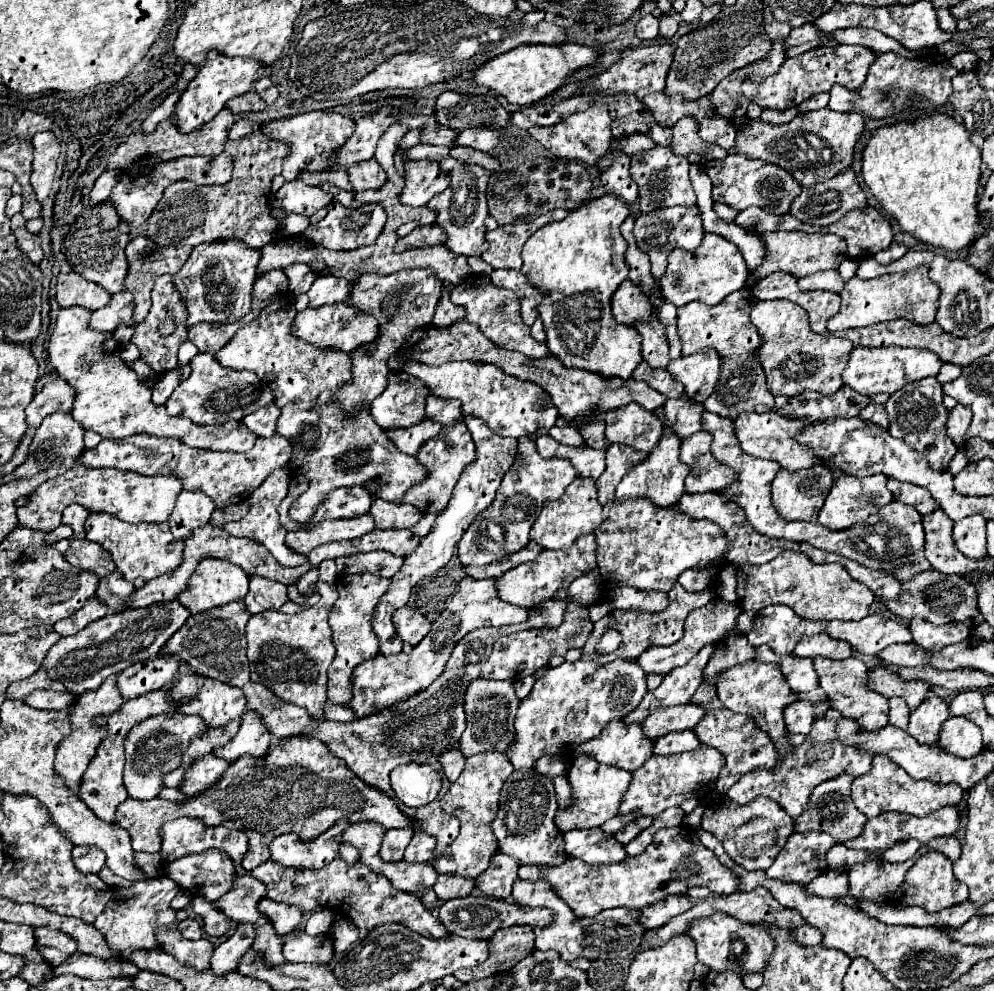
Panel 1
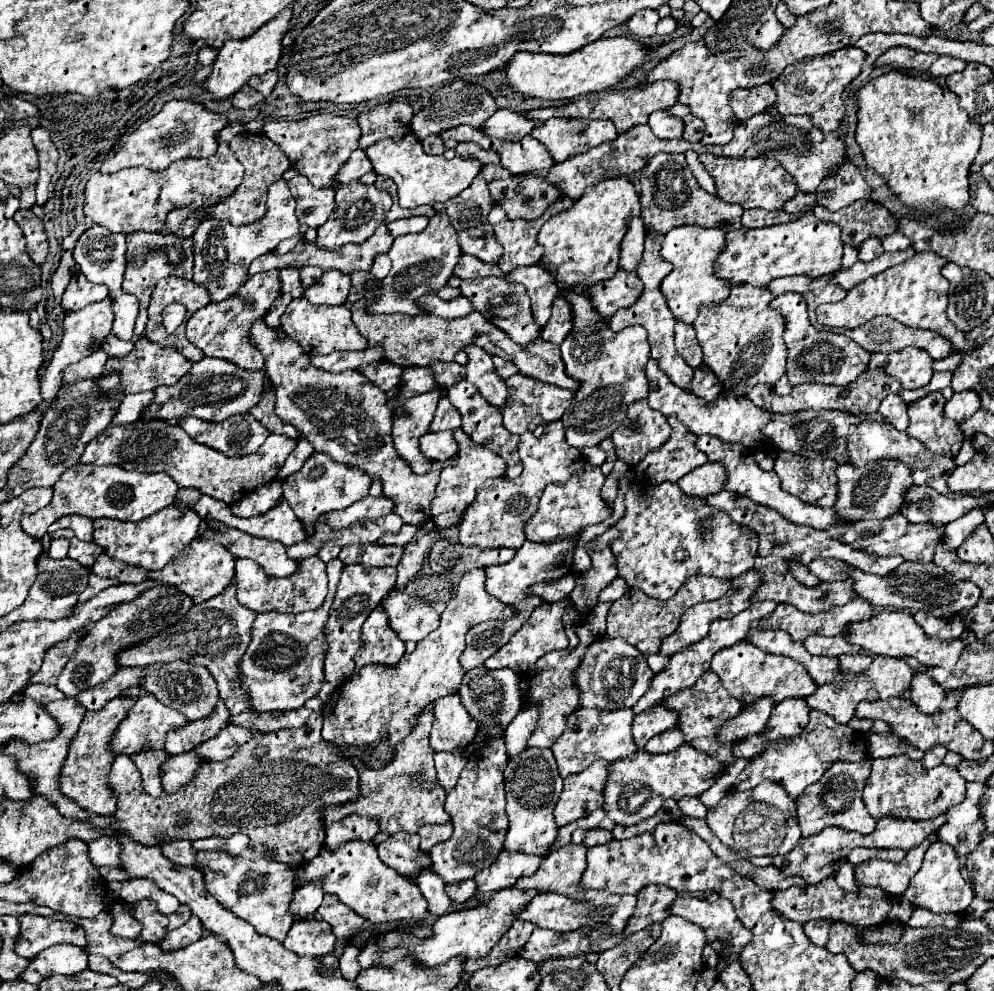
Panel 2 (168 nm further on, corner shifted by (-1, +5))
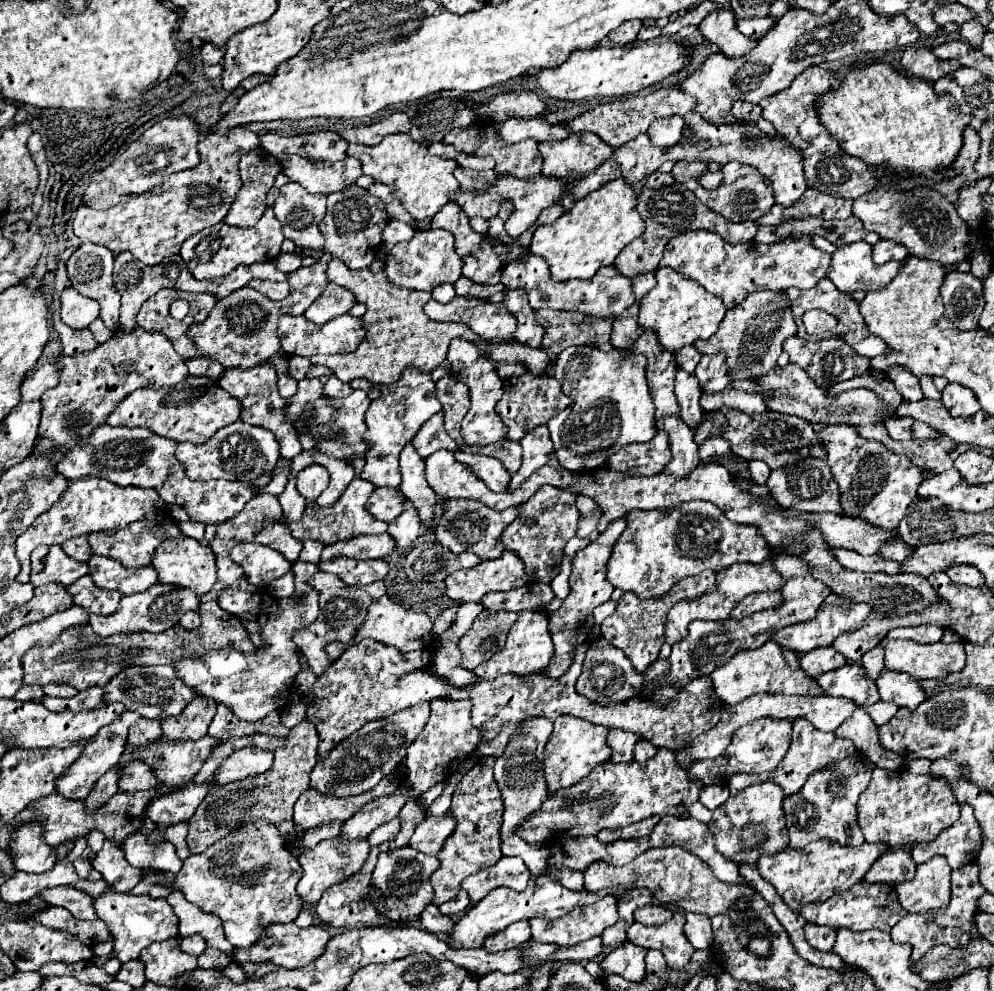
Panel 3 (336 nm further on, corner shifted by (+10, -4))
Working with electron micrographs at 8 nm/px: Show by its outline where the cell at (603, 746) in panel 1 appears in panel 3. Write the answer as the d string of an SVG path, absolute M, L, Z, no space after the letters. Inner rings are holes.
M560 716L554 722L552 736L544 748L544 776L552 794L562 788L570 788L572 784L586 778L596 766L612 758L612 750L606 742L608 732L610 728L600 728L600 724L588 724L588 720L580 720L574 716Z

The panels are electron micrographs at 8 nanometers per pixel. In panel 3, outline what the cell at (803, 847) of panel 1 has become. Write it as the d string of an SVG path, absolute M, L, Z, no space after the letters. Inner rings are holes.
M816 840L808 844L808 848L794 850L786 848L784 852L778 852L774 856L760 856L758 860L758 872L764 880L768 880L780 898L794 910L798 912L798 902L814 902L814 900L826 900L838 890L848 890L852 884L860 882L868 868L888 852L884 844L862 844L860 848L854 846L838 846L832 844L830 840Z

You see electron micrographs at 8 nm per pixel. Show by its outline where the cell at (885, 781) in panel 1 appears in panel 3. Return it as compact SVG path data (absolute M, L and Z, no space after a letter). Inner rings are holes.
M876 768L868 788L858 800L858 824L866 842L886 842L892 850L912 842L930 842L940 830L948 828L960 816L960 806L952 796L946 780L932 780L928 774L912 774L906 768L900 772L884 772Z

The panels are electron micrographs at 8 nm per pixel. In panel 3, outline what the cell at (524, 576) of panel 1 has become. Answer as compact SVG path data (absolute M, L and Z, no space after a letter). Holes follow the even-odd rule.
M504 552L498 560L484 560L476 568L460 570L446 578L446 594L460 602L480 602L488 592L512 590L530 584L524 562L512 552Z

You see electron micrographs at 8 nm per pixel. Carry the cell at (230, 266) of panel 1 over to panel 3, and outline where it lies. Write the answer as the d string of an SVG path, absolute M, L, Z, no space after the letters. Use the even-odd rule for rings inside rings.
M272 187L267 194L267 206L264 216L252 226L252 228L228 228L226 224L216 224L212 228L206 228L204 232L198 232L196 236L190 236L184 240L180 256L188 264L192 276L196 280L216 280L232 272L232 268L240 264L256 264L256 262L270 262L280 254L280 244L284 240L280 222L274 216L272 204L279 196L279 189Z

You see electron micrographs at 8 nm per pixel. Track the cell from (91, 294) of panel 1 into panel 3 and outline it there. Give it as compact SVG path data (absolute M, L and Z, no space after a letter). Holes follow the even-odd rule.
M68 286L62 292L60 300L62 300L60 318L62 318L64 324L68 324L74 330L86 328L90 322L94 322L98 318L98 312L100 312L98 302L78 294L76 288L72 288L72 286Z

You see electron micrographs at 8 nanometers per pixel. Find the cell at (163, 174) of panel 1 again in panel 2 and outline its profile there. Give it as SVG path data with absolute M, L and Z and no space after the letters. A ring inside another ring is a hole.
M229 123L219 133L219 146L215 155L207 159L181 159L167 167L167 171L153 173L145 167L131 167L111 175L93 173L85 187L85 217L93 223L107 227L111 233L133 233L133 231L147 231L147 233L173 233L177 237L193 237L201 217L205 215L203 209L221 203L223 199L231 197L231 193L239 187L243 179L243 165L231 153L229 142L243 131L243 123ZM173 209L189 209L189 217L175 229L167 229L167 213Z

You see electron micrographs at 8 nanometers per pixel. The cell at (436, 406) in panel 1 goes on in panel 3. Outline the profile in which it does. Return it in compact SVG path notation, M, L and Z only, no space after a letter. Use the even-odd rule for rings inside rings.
M438 412L438 414L434 414L430 420L426 420L426 422L422 424L422 428L418 430L418 434L414 436L412 444L414 444L416 452L418 452L422 458L426 458L426 456L430 456L432 452L442 450L442 448L452 450L452 452L458 450L456 440L452 440L452 438L448 436L448 432L444 430L444 412Z

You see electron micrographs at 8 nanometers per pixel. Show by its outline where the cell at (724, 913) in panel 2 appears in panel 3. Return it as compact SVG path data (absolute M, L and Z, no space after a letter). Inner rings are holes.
M648 904L648 906L638 908L638 910L634 912L636 922L640 922L640 924L644 924L644 926L660 926L660 924L664 924L666 920L672 920L672 916L674 916L674 912L668 910L668 908L662 906L662 904Z

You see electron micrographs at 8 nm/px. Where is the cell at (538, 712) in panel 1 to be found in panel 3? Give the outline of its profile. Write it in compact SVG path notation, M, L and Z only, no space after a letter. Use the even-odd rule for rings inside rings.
M604 638L590 640L584 668L582 668L582 674L576 682L576 692L584 694L594 704L612 704L612 702L624 702L624 700L634 698L642 686L644 686L644 674L634 670L634 666L624 656L624 652L614 648Z

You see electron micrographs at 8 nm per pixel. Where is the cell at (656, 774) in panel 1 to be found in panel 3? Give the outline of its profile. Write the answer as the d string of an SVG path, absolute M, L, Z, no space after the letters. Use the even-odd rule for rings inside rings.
M660 748L660 752L644 764L640 764L636 760L626 762L626 764L614 764L614 762L600 764L600 768L594 768L588 778L584 778L584 780L580 780L580 784L576 784L578 800L572 806L570 806L570 788L564 788L556 794L550 794L548 800L542 804L542 808L536 810L528 820L524 820L524 824L520 824L518 836L524 838L526 842L534 844L534 842L552 840L556 834L566 834L566 832L570 832L570 836L596 836L602 828L620 830L620 828L626 828L634 822L650 818L654 814L658 814L658 816L668 816L668 814L682 816L690 804L698 802L698 794L702 788L704 788L704 784L700 784L700 780L692 780L688 776L688 770L684 770L676 764L676 754L672 750Z

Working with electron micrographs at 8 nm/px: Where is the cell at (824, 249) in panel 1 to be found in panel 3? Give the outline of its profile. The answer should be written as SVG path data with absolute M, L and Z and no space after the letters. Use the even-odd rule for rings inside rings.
M704 230L684 232L668 240L660 266L670 266L676 272L694 278L710 294L722 298L726 308L734 308L742 298L756 290L786 290L800 288L810 290L820 278L826 276L830 266L830 254L818 250L812 244L812 236L798 236L778 240L776 244L728 244L720 236Z

